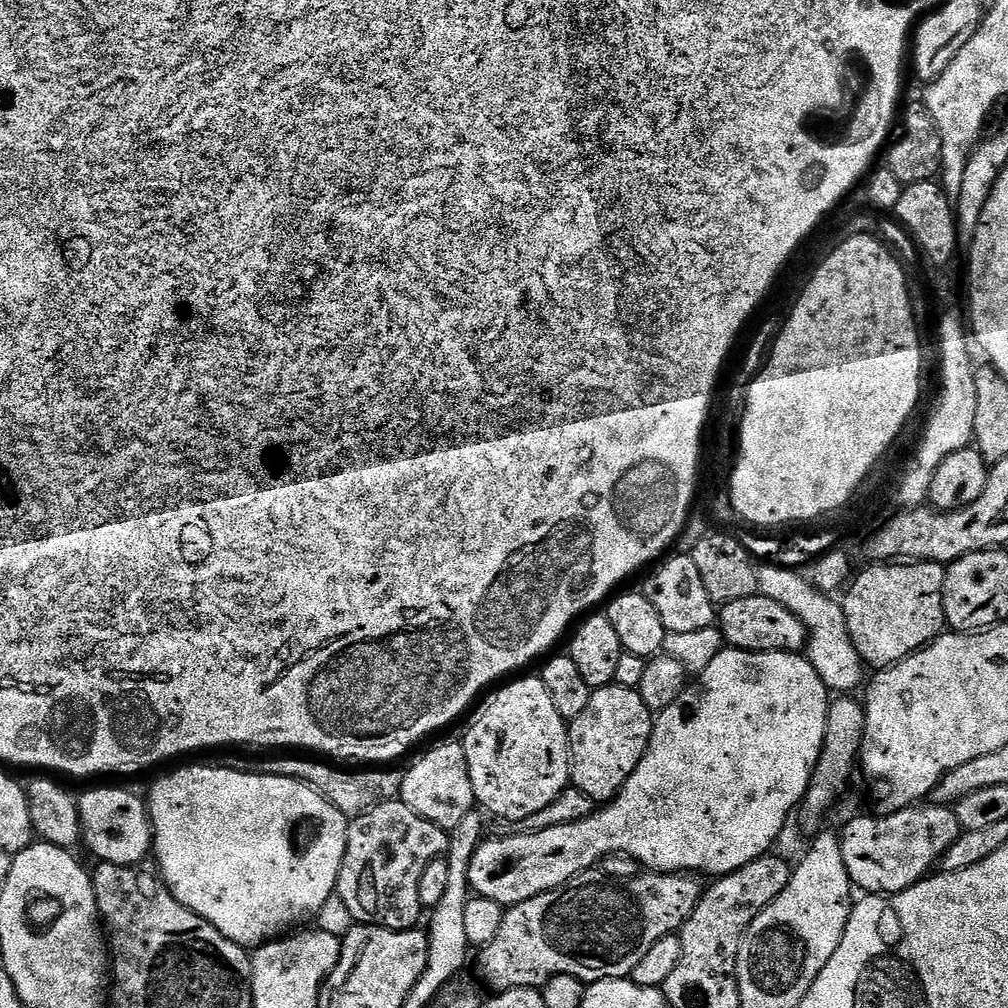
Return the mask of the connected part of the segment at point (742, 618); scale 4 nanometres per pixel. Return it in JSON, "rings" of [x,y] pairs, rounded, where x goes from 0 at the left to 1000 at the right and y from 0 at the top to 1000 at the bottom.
{"rings":[[[756,590],[732,593],[717,600],[712,607],[712,622],[719,640],[735,643],[737,647],[789,647],[799,646],[802,638],[800,621],[776,597]]]}

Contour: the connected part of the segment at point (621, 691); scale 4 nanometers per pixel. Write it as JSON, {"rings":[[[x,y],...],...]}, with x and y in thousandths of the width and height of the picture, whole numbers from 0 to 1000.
{"rings":[[[608,677],[602,683],[593,683],[588,686],[585,696],[581,696],[581,704],[573,708],[563,718],[563,743],[567,746],[567,773],[566,781],[577,784],[592,799],[598,800],[615,787],[621,772],[629,768],[633,756],[643,743],[647,731],[649,707],[643,703],[641,696],[637,696],[634,686],[629,683],[617,683]]]}

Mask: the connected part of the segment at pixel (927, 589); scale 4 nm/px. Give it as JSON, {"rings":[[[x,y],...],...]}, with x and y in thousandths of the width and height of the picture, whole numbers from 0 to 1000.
{"rings":[[[869,558],[864,562],[866,563],[850,571],[848,568],[836,588],[835,602],[841,628],[851,649],[862,664],[872,665],[906,651],[934,630],[938,622],[935,605],[938,561],[924,558]]]}

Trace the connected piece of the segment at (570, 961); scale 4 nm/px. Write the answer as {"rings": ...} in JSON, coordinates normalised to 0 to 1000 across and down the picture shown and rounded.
{"rings":[[[594,863],[576,865],[559,881],[522,891],[522,895],[514,895],[501,904],[494,931],[475,941],[476,968],[492,986],[511,980],[536,982],[554,966],[565,966],[579,973],[580,977],[626,969],[633,954],[641,950],[645,938],[674,926],[685,907],[688,907],[688,899],[692,899],[696,884],[696,877],[690,873],[693,872],[683,867],[636,867],[624,873],[607,873]]]}

